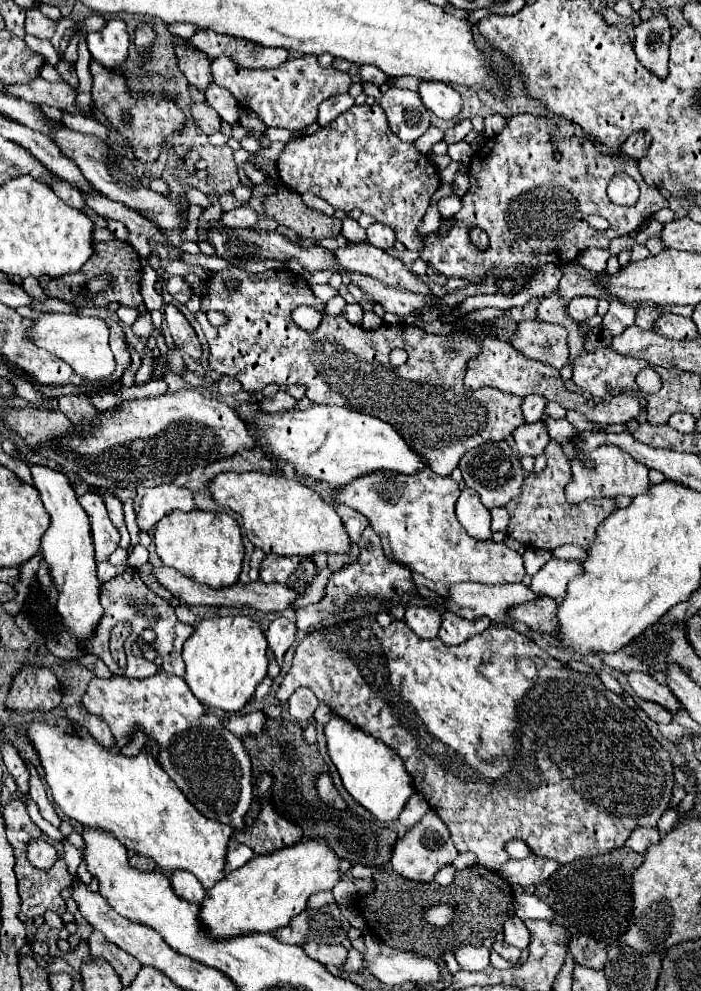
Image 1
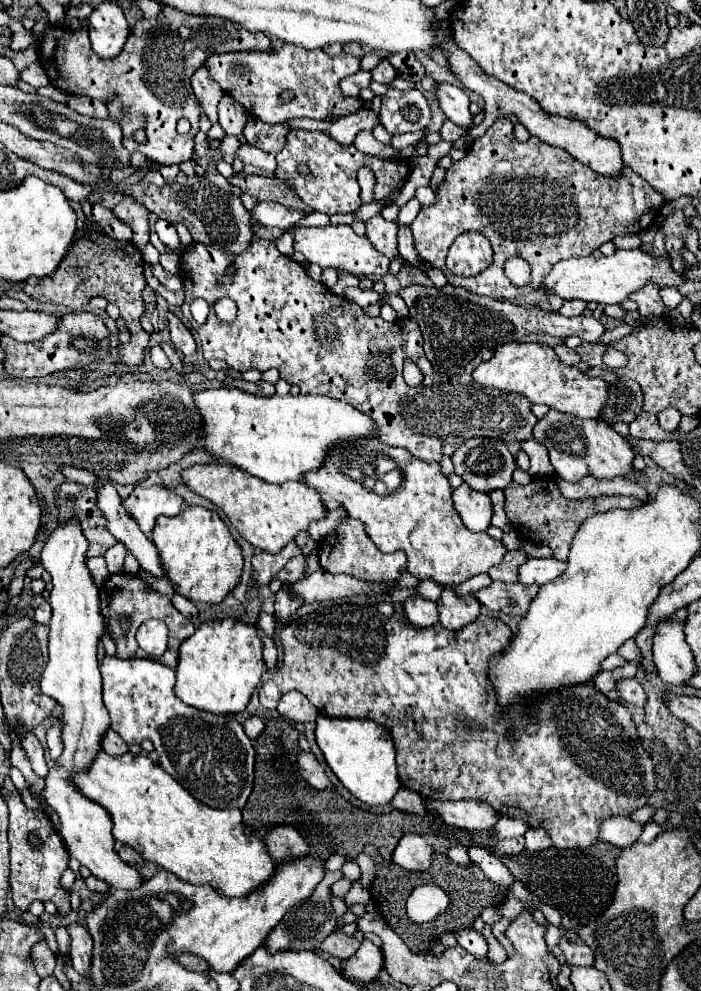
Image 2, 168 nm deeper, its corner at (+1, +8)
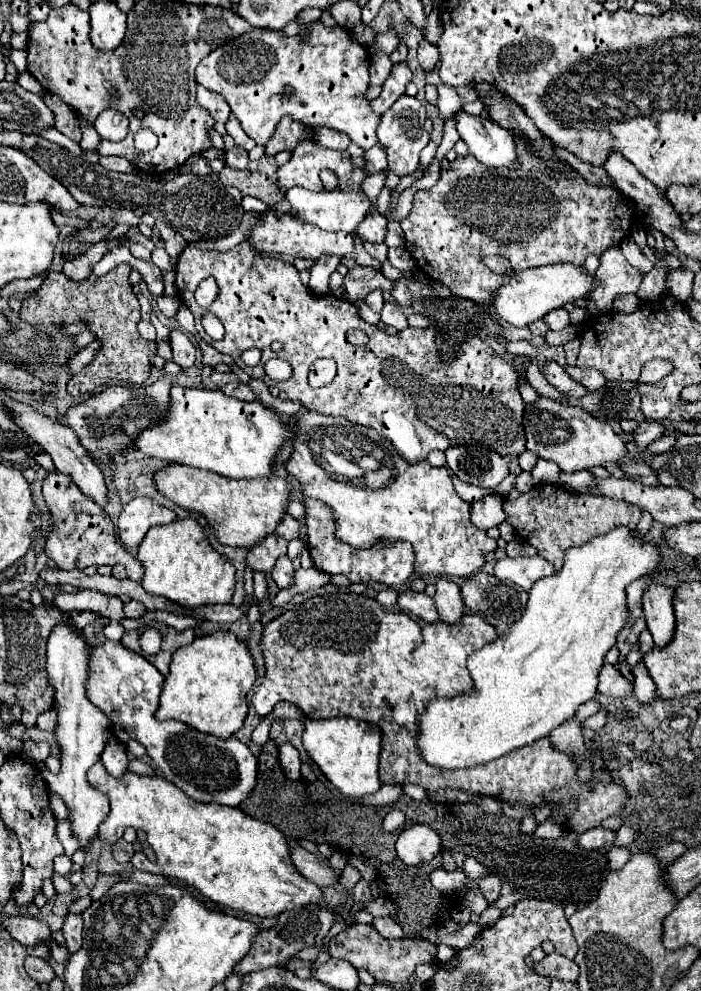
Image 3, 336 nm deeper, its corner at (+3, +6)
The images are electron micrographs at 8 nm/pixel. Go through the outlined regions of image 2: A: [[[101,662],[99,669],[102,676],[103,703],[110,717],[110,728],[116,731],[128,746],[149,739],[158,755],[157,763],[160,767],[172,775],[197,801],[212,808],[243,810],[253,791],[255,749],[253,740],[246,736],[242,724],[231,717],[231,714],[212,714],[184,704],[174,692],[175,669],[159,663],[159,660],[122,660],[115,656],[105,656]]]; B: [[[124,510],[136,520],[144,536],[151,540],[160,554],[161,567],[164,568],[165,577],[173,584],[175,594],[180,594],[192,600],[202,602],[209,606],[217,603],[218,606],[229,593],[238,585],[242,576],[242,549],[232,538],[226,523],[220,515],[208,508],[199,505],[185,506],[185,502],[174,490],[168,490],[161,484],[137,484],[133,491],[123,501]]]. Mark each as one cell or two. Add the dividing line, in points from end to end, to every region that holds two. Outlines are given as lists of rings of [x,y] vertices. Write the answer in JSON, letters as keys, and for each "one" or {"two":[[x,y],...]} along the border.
{"A":"one","B":{"two":[[185,506],[174,516],[161,514],[154,521],[154,526],[150,533],[151,539]]}}

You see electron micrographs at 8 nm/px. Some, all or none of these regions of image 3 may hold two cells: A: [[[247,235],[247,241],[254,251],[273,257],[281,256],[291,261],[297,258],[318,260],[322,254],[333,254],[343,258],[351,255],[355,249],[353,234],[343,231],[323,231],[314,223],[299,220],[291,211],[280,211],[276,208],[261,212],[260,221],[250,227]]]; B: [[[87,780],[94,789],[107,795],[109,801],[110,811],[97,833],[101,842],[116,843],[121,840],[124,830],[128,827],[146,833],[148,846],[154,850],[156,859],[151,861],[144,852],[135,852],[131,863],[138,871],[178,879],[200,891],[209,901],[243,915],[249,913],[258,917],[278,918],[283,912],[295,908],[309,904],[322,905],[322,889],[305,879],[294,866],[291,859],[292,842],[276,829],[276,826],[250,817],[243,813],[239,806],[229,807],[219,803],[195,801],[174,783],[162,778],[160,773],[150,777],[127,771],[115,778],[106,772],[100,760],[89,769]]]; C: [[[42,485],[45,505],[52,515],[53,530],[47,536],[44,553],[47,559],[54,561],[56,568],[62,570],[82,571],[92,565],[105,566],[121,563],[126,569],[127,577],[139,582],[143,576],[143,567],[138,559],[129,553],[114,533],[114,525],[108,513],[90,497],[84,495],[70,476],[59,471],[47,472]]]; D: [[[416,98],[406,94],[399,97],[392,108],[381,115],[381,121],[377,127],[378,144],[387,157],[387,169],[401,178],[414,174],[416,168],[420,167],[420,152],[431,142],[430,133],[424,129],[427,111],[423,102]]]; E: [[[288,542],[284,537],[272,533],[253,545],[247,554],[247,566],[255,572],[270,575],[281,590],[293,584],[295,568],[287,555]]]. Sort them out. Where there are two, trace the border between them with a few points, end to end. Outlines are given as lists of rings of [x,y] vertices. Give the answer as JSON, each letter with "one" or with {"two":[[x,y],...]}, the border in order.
{"A":"one","B":"one","C":"one","D":"one","E":{"two":[[286,554],[276,561],[271,568],[270,574]]}}

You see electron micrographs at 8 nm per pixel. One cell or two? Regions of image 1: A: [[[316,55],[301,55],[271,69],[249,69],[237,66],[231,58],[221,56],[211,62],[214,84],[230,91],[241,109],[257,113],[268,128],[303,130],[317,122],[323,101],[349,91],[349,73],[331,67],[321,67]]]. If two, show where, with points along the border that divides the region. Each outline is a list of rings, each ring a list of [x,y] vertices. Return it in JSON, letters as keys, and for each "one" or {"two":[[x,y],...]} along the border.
{"A":"one"}

